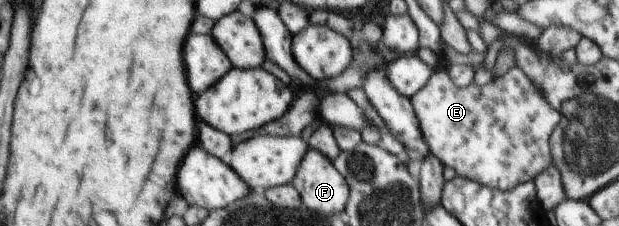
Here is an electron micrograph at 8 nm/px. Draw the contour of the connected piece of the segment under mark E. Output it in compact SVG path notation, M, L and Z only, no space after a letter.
M511 67L507 74L493 79L485 86L472 83L467 88L457 88L449 78L448 70L439 70L431 74L427 84L410 102L430 154L444 166L453 168L458 176L505 191L515 188L517 184L535 180L543 168L552 166L549 138L560 124L561 114L547 104L547 100L539 94L539 88L527 80L521 68Z

